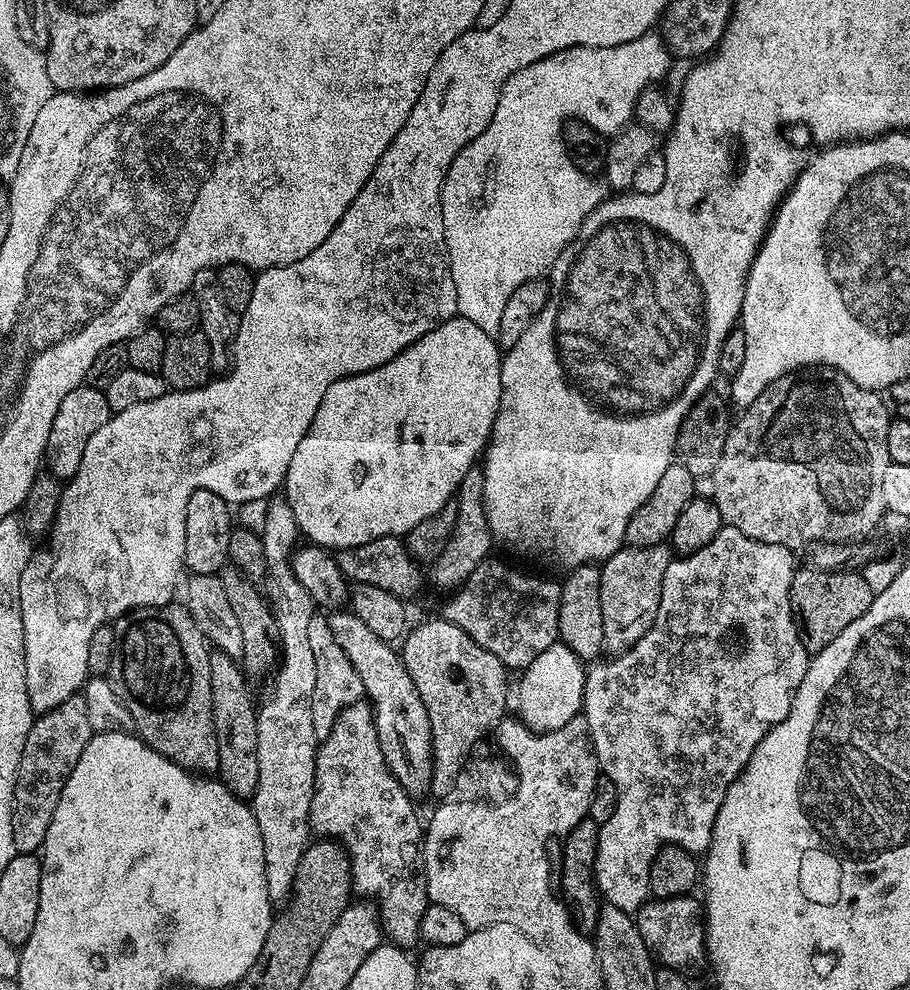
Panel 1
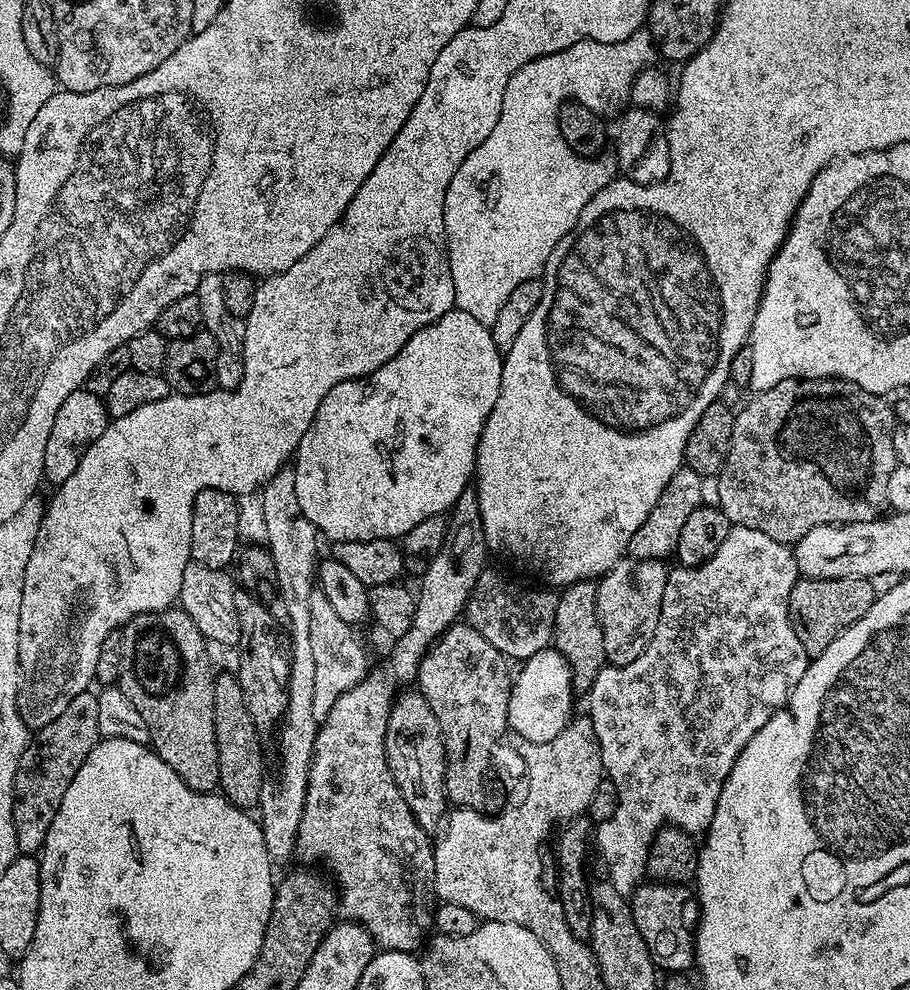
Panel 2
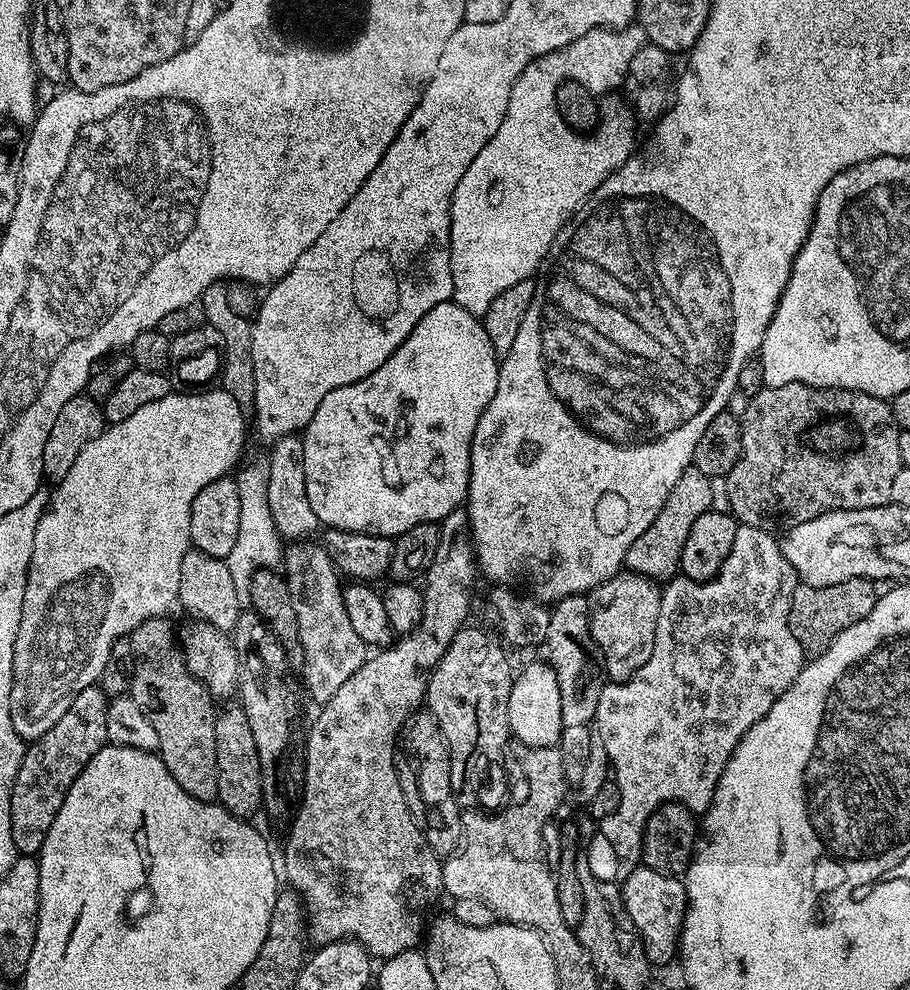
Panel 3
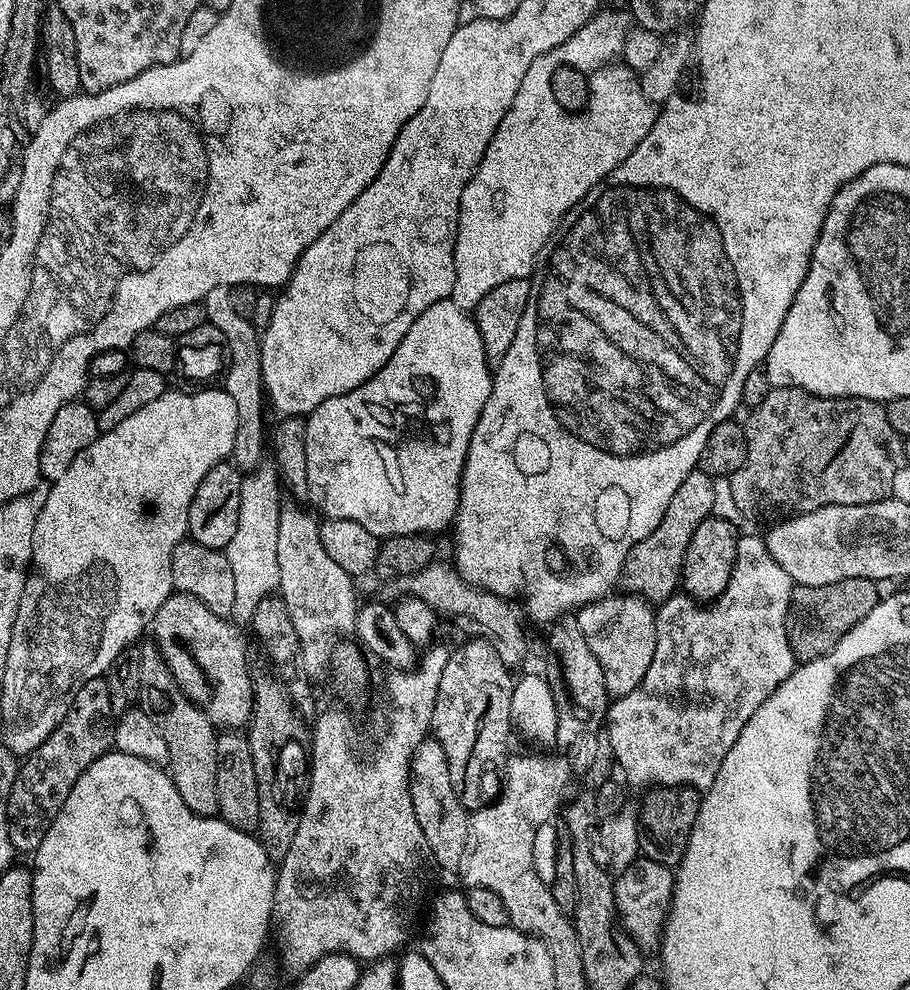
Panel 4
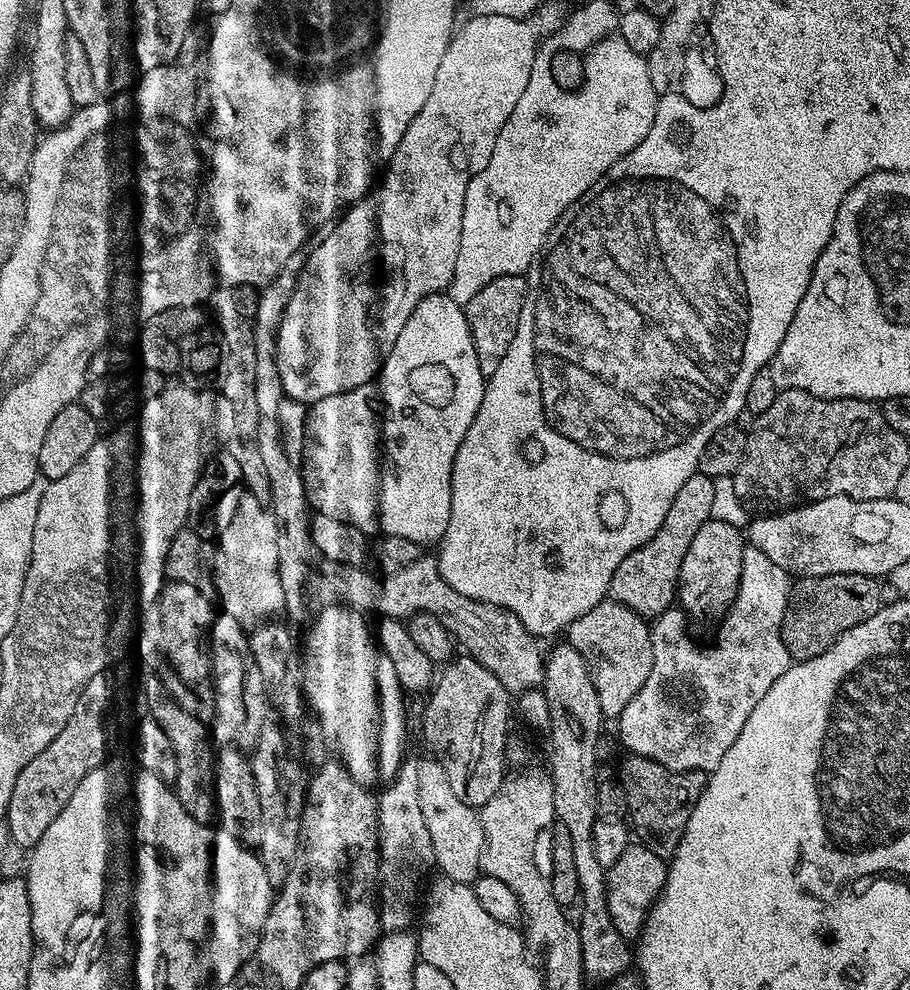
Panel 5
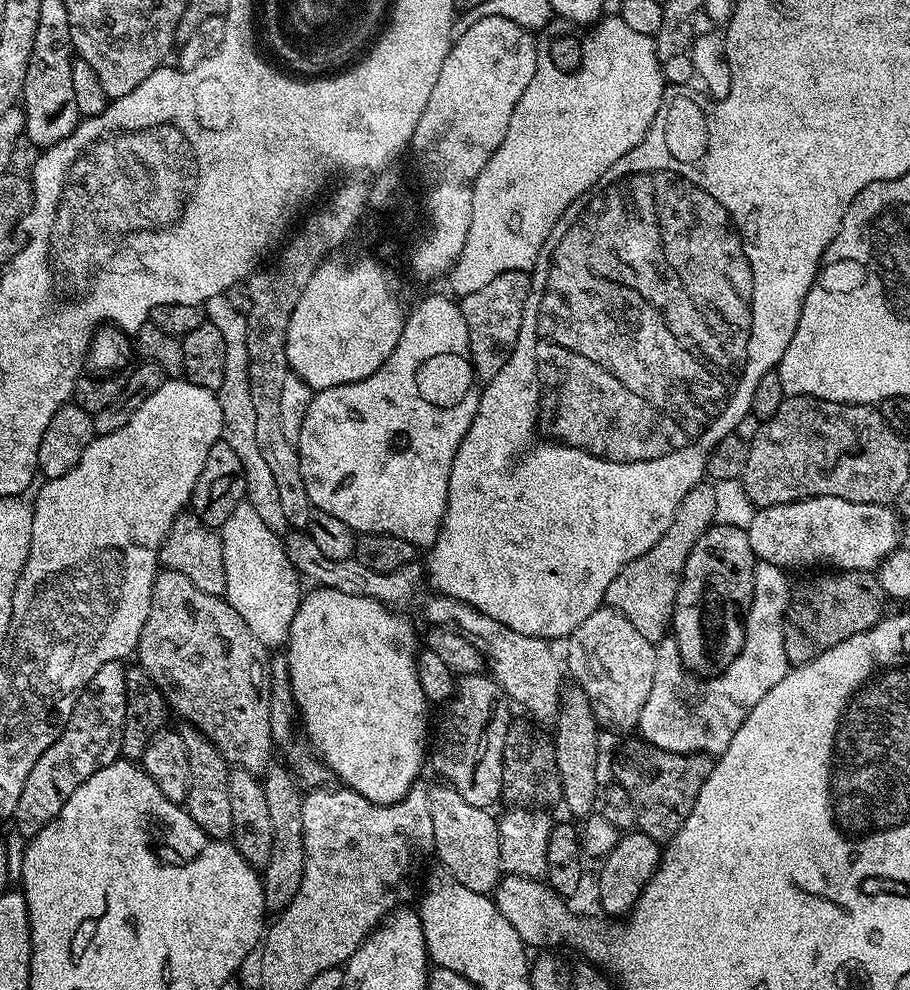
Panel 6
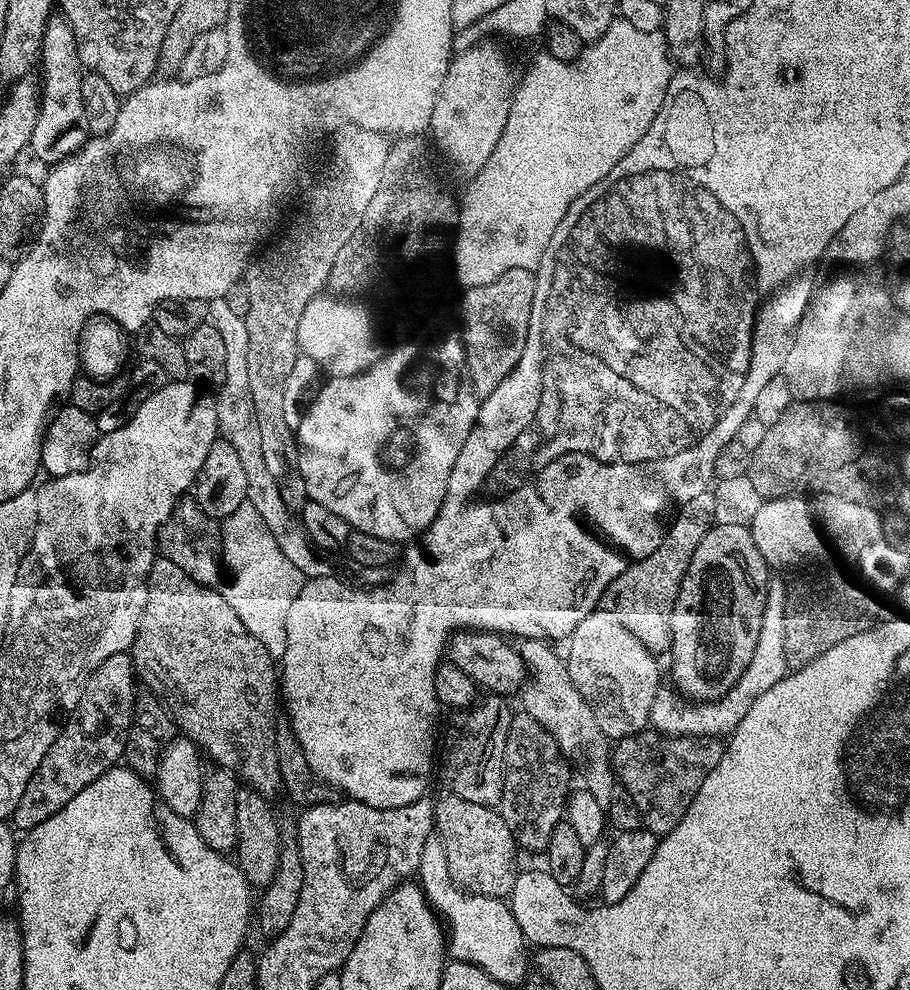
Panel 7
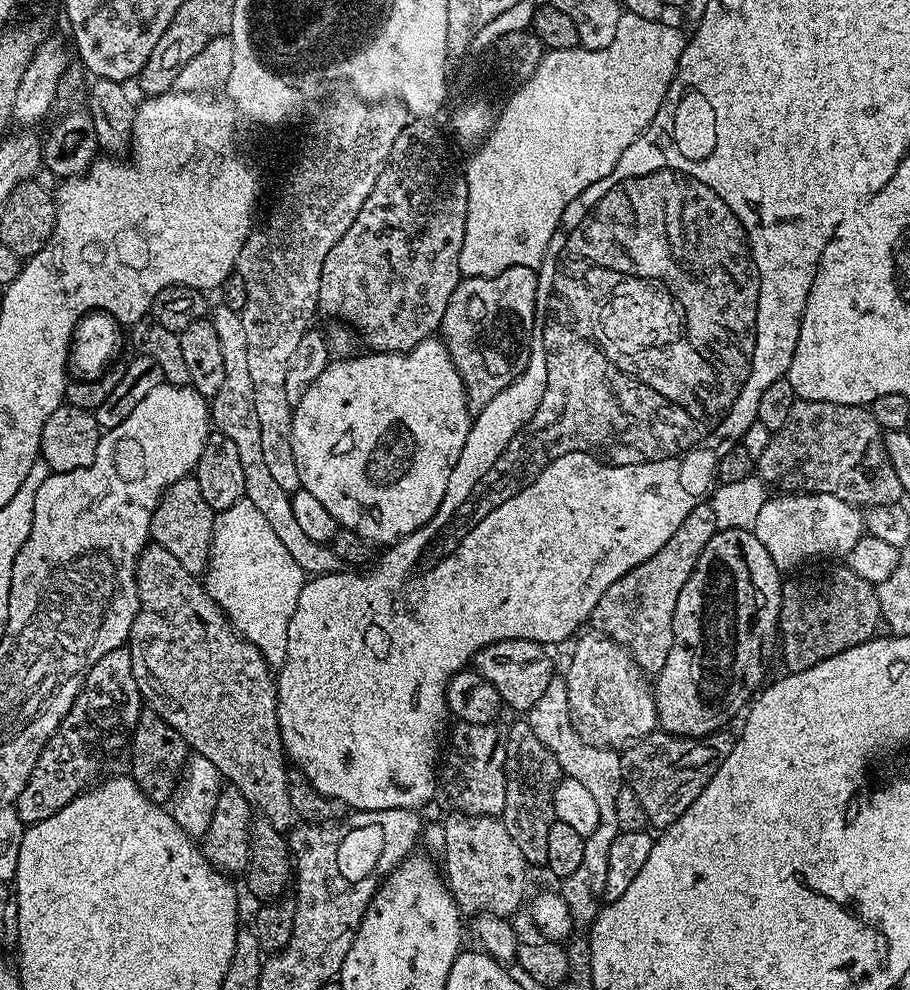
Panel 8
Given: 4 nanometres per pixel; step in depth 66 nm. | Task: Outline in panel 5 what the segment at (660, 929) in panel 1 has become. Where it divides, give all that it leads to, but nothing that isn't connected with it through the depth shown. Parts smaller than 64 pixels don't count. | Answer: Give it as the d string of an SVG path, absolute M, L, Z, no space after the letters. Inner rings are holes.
M639 842L629 843L628 849L614 862L614 866L606 869L606 906L610 914L610 922L614 922L614 930L622 934L625 940L632 942L639 937L652 903L660 897L664 883L668 877L668 864L665 857L654 854L654 850Z

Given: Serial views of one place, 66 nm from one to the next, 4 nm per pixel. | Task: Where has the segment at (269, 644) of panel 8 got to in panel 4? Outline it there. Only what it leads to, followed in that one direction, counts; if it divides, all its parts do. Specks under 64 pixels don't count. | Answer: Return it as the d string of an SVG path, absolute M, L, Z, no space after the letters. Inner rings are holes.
M261 462L244 476L242 494L238 502L238 530L227 546L230 571L234 574L234 606L231 619L244 626L251 621L254 610L262 598L279 589L278 578L278 522L280 521L280 488L282 481L275 463Z

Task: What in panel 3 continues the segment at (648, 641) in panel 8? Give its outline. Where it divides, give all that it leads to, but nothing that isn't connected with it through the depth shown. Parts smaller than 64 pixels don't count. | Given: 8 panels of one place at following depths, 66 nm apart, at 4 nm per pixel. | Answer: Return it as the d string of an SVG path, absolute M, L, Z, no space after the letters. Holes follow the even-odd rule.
M689 466L678 478L674 490L670 490L666 502L662 502L662 510L658 510L658 518L646 526L646 530L626 550L624 568L629 572L637 572L657 582L667 582L680 572L682 546L686 546L686 537L690 534L690 526L694 526L694 518L702 518L711 509L710 477L702 474L694 466Z

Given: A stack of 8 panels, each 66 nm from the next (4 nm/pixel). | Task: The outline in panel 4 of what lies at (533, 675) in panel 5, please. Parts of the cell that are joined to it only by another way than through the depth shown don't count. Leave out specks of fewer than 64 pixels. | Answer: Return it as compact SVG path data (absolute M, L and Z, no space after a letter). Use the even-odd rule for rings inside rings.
M440 563L427 564L422 570L418 570L418 574L395 581L397 593L422 598L422 602L426 602L426 606L430 606L441 617L449 616L456 620L457 626L465 632L465 637L485 640L494 648L498 658L502 658L504 664L515 666L528 652L528 640L524 637L523 626L520 625L521 613L517 605L511 600L503 600L498 594L490 594L468 584L455 567L448 565L447 568Z

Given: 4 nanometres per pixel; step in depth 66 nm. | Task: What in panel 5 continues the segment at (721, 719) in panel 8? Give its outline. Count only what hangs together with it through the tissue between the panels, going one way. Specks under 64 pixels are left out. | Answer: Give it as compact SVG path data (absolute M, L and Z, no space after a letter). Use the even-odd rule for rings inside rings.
M714 519L707 520L702 530L694 534L690 550L686 550L686 558L682 558L678 589L679 607L683 608L684 615L693 625L716 626L728 615L742 578L742 558L746 540L740 536L741 529Z

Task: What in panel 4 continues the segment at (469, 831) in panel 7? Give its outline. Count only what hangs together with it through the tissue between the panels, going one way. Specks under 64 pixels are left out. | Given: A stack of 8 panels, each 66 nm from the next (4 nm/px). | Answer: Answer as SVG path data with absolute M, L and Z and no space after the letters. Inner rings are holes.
M425 738L416 745L411 762L408 763L408 789L410 802L414 802L414 814L418 818L418 826L422 826L422 834L426 834L426 842L432 851L432 859L437 865L452 868L461 863L470 844L468 835L469 813L460 804L458 794L454 794L454 786L450 782L450 766L446 762L446 750L434 738Z

